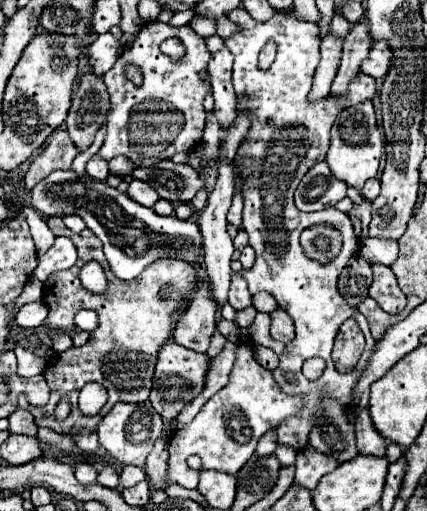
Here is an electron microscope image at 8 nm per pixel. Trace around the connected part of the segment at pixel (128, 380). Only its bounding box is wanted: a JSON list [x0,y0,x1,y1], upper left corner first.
[19,217,195,433]

